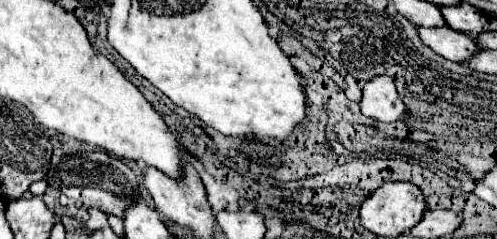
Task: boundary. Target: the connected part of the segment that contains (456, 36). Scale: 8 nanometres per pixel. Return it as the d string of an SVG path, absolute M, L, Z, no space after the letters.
M415 27L415 29L421 41L445 59L461 61L461 57L469 57L469 53L477 53L477 49L473 49L471 35L457 33L449 27Z

